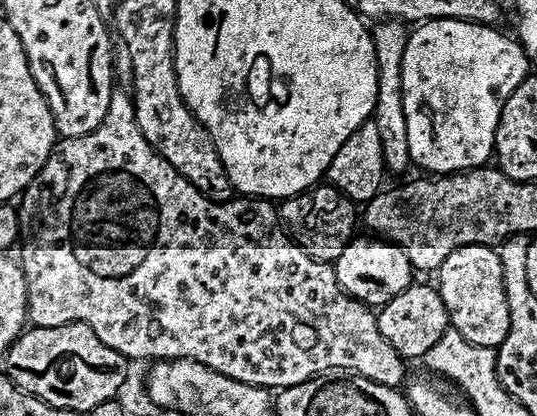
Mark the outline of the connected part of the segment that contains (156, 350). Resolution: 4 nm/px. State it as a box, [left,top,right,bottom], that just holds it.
[17,44,407,388]

